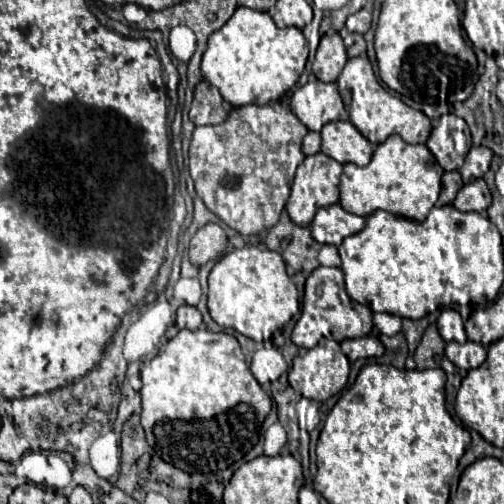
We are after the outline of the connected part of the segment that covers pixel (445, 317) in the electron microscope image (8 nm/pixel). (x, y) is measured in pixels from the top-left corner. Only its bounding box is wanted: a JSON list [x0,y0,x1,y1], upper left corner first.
[437,308,467,344]

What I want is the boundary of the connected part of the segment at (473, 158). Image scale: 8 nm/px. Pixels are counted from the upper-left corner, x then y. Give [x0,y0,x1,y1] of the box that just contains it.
[459,146,493,184]

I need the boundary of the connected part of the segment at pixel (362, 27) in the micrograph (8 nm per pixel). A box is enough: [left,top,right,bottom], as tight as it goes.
[347,10,371,34]

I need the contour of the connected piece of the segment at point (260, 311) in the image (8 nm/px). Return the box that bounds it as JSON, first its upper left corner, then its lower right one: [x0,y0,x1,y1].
[207,246,297,342]

